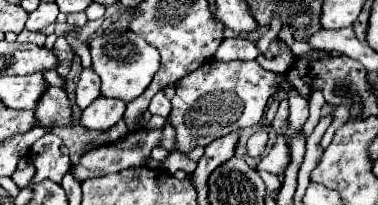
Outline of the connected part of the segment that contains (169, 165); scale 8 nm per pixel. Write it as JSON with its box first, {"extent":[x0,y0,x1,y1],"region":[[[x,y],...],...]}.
{"extent":[160,153,196,173],"region":[[[168,153],[168,157],[160,165],[166,173],[174,173],[178,169],[184,169],[186,173],[192,173],[196,169],[196,163],[192,159],[188,159],[186,155],[180,155],[180,153]]]}

